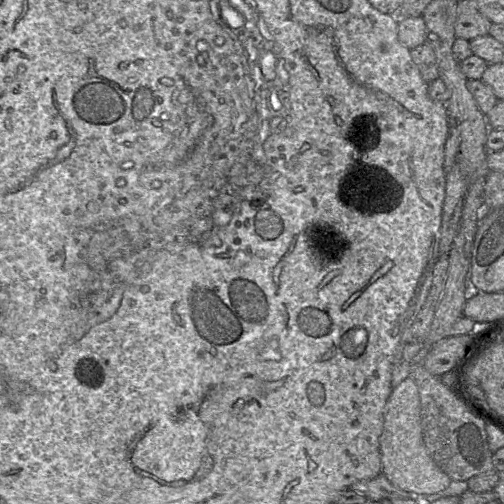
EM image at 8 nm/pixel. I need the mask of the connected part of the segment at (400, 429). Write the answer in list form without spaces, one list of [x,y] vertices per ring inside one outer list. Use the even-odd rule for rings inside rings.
[[[412,376],[393,388],[387,400],[380,436],[380,454],[381,474],[401,490],[430,495],[444,491],[450,484],[450,477],[434,462],[424,444],[420,396]]]

